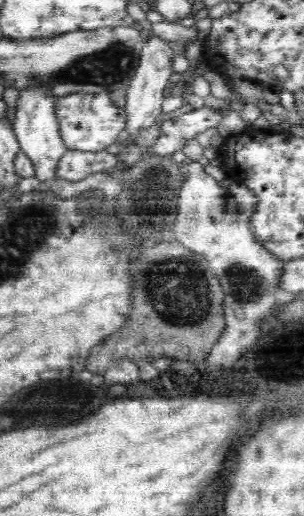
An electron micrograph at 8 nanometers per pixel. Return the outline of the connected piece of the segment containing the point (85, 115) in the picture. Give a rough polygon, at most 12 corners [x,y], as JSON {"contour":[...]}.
{"contour":[[109,94],[55,100],[65,147],[101,152],[126,127]]}

